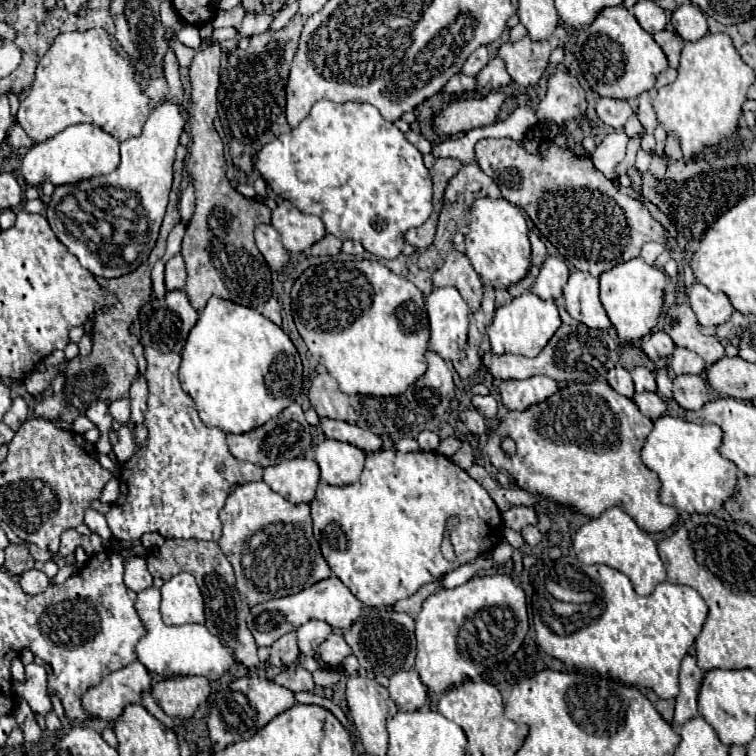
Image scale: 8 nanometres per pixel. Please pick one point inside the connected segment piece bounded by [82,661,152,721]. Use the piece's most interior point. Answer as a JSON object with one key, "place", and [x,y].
{"place":[105,701]}

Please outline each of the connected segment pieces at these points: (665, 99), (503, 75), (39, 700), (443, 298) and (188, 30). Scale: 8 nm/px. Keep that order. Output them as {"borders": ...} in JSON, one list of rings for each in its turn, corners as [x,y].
{"borders":[[[[708,33],[698,41],[688,41],[682,49],[682,59],[678,65],[678,77],[664,85],[656,97],[652,99],[652,107],[658,115],[660,125],[666,133],[676,133],[682,143],[682,155],[688,161],[692,155],[700,153],[706,145],[716,145],[718,141],[730,137],[738,125],[738,117],[742,113],[742,103],[746,101],[746,91],[754,83],[754,71],[742,61],[736,51],[732,37],[728,33]]],[[[498,57],[490,59],[488,65],[482,69],[482,73],[476,75],[476,83],[478,83],[478,87],[482,87],[482,89],[486,89],[486,87],[500,89],[500,87],[506,87],[510,81],[512,81],[512,79],[510,79],[510,75],[506,73],[504,63],[502,63]]],[[[30,663],[24,667],[26,679],[24,681],[12,681],[12,689],[18,697],[26,699],[26,703],[32,707],[34,713],[46,715],[52,705],[48,699],[48,673],[42,665]]],[[[434,287],[426,297],[426,311],[430,319],[430,351],[446,361],[462,359],[470,309],[458,289]]],[[[186,25],[180,33],[178,33],[178,41],[184,43],[185,46],[196,48],[200,45],[200,35],[198,29],[194,25]]]]}

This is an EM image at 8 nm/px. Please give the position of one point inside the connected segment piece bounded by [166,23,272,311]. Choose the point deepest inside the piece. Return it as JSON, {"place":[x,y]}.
{"place":[221,259]}

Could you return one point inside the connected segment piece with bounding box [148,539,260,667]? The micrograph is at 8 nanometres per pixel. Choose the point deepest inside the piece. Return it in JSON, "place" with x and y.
{"place":[226,612]}

